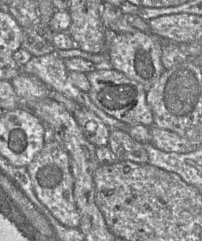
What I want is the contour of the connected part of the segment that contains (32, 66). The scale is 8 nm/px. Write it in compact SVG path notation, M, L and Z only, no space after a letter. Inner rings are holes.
M78 47L69 50L55 50L43 56L32 56L22 67L22 71L40 79L51 91L57 91L69 99L74 100L79 106L83 106L97 115L111 130L128 130L128 125L106 114L90 99L89 94L81 91L69 81L69 72L64 60L80 57L89 60L98 66L108 66L104 54L91 54Z

